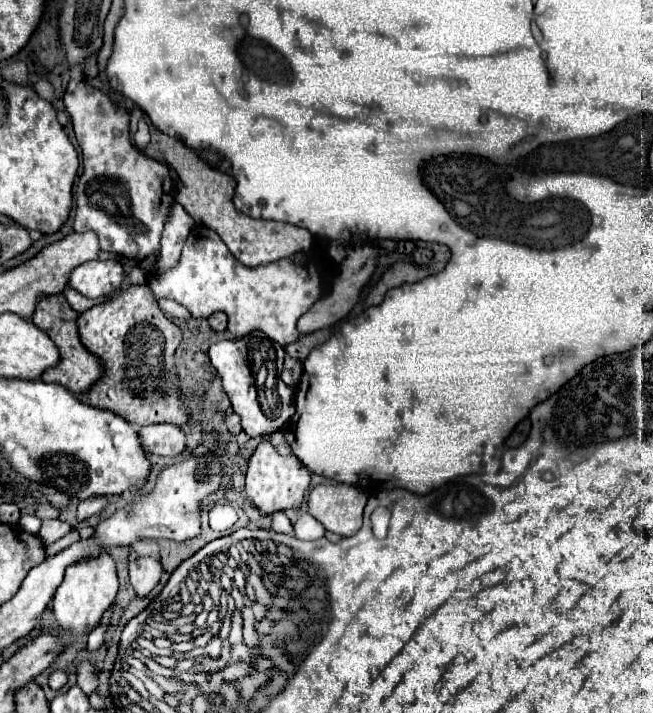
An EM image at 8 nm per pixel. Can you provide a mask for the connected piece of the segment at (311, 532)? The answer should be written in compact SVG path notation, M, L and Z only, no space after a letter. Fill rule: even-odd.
M302 513L298 517L298 521L294 523L294 537L298 539L320 539L324 537L324 527L314 519L310 517L308 513Z

